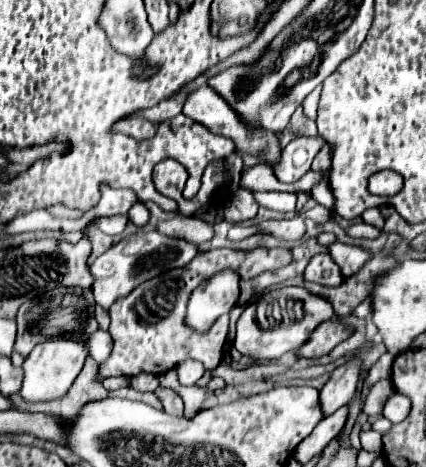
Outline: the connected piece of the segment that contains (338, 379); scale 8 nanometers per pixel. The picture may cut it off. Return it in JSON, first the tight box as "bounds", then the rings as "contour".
{"bounds":[320,362,360,416],"contour":[[[350,362],[346,366],[336,368],[330,374],[330,380],[320,390],[320,408],[322,408],[322,414],[330,416],[338,408],[346,406],[352,400],[352,396],[356,394],[358,380],[360,380],[358,362]]]}

